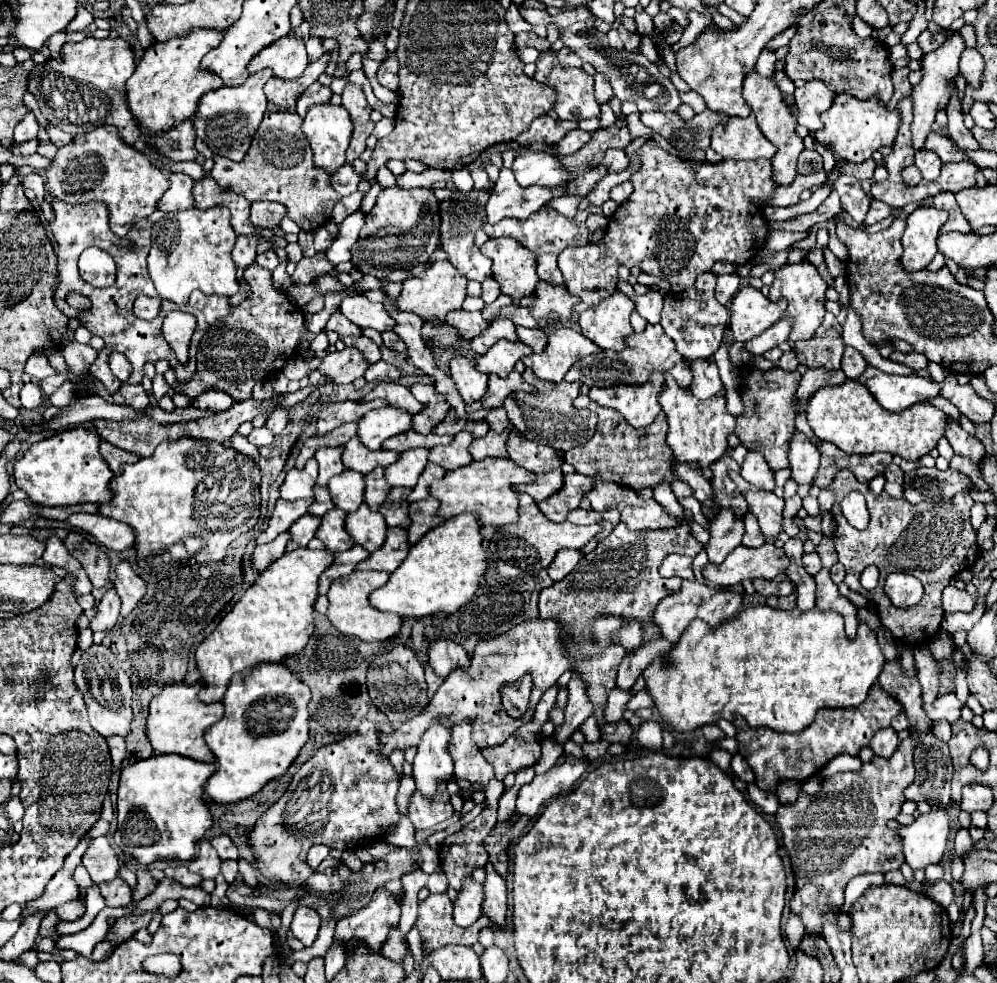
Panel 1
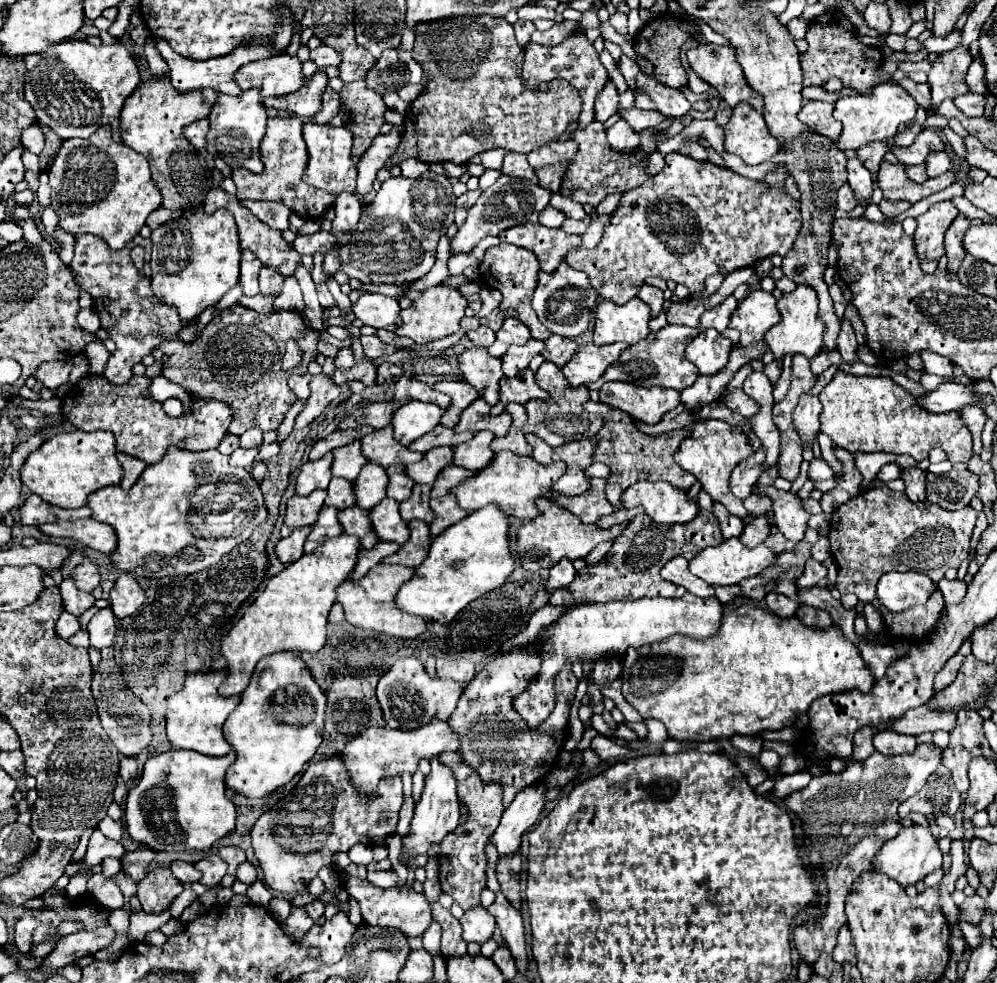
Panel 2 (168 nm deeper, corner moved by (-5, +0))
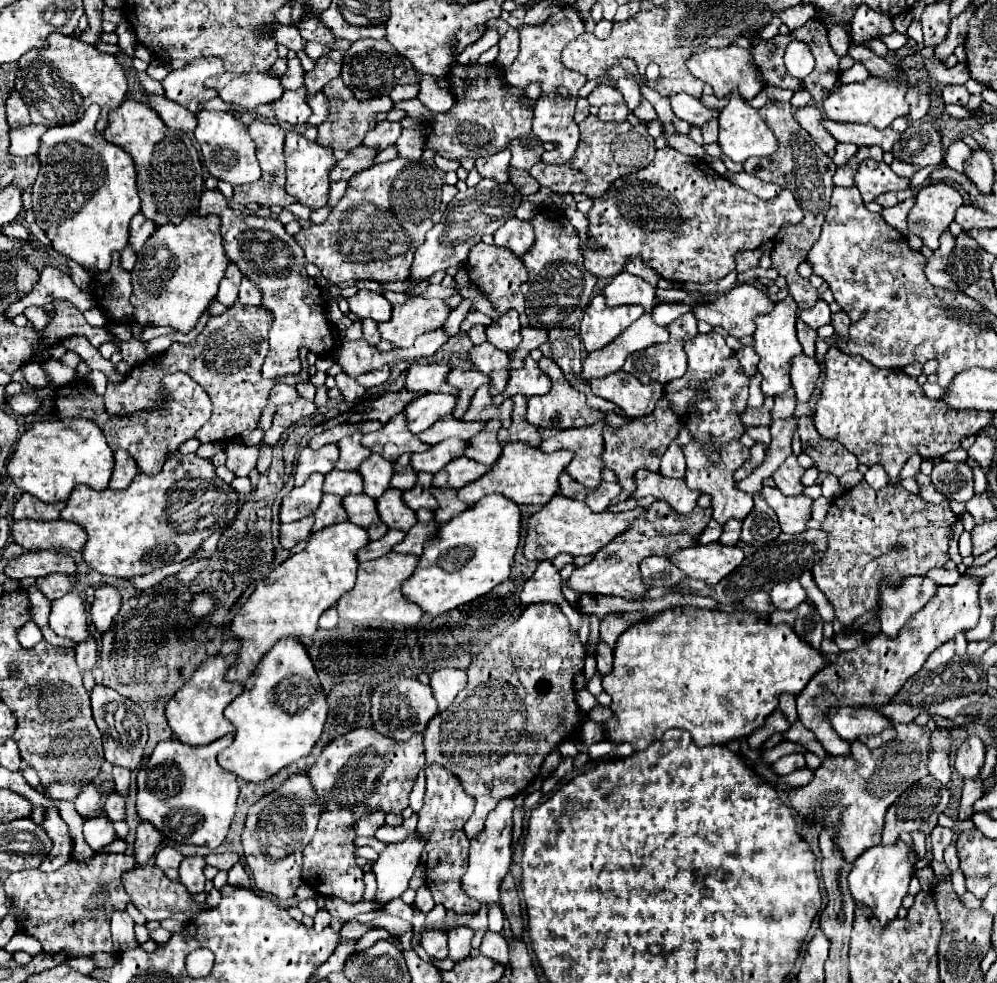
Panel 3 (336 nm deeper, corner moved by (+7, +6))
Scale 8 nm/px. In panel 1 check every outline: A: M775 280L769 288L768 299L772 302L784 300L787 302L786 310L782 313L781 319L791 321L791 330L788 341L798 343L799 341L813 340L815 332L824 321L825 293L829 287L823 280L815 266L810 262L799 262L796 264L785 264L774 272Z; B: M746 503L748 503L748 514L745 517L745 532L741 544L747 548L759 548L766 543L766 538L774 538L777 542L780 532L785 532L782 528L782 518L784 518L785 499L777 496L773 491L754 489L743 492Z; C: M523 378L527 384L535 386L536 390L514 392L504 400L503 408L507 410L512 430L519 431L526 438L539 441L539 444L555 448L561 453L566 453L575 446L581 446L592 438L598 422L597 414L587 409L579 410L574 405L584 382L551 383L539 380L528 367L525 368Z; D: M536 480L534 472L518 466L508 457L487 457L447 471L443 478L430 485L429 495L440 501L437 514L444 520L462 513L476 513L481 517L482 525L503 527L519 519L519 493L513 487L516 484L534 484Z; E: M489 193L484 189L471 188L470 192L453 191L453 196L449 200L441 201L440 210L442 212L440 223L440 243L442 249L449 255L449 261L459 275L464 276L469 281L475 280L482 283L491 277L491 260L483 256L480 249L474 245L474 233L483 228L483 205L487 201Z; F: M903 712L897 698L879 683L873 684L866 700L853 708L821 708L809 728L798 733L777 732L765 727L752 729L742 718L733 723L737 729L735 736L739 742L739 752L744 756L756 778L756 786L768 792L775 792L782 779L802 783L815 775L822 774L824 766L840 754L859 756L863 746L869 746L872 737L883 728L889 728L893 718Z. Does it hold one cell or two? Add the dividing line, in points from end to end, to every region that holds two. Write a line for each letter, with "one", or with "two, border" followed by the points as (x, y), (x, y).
A: one
B: two, border (748, 513), (750, 512), (755, 517), (764, 536)
C: one
D: one
E: one
F: one

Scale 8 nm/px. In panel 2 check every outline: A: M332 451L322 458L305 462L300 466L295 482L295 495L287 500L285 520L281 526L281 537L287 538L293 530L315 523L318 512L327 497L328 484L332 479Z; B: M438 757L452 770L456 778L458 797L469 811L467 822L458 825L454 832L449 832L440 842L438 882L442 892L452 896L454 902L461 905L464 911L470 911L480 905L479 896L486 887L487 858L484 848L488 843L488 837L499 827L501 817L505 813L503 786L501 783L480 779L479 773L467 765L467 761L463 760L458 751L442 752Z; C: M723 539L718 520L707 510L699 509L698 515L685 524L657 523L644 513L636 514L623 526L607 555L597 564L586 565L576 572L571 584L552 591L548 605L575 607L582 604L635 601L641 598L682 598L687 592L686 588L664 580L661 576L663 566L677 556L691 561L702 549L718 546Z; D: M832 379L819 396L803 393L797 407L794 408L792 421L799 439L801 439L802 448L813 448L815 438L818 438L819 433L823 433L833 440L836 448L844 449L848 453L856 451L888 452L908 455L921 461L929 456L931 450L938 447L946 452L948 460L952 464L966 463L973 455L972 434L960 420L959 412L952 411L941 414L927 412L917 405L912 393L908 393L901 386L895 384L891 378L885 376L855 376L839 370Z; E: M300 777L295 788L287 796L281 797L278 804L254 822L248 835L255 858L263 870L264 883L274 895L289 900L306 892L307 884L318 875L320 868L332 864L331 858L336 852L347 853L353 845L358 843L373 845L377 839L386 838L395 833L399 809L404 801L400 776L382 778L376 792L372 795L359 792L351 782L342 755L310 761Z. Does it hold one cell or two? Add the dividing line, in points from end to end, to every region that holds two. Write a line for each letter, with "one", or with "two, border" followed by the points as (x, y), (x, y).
A: two, border (325, 490), (317, 488), (307, 495), (295, 495)
B: one
C: one
D: two, border (818, 396), (821, 404), (819, 415), (820, 432)
E: one

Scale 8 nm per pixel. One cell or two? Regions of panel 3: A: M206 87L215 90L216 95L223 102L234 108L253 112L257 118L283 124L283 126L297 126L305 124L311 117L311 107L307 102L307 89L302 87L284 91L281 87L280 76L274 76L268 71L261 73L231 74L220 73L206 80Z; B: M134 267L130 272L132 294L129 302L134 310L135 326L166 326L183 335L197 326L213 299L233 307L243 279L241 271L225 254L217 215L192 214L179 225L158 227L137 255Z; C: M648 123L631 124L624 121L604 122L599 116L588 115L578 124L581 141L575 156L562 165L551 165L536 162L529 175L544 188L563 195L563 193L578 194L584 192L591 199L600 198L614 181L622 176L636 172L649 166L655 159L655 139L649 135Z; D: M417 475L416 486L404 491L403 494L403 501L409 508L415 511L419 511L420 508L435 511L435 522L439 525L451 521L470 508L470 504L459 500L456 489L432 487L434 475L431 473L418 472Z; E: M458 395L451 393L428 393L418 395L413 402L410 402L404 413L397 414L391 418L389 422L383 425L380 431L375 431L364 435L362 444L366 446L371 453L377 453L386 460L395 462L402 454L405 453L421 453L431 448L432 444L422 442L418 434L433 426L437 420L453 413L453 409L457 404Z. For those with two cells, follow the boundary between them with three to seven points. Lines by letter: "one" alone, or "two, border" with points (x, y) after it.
A: two, border (284, 91), (279, 99), (262, 103), (252, 111)
B: two, border (230, 263), (225, 268), (214, 298)
C: one
D: two, border (432, 487), (430, 493), (438, 503), (435, 510)
E: two, border (405, 413), (407, 427), (417, 435)

